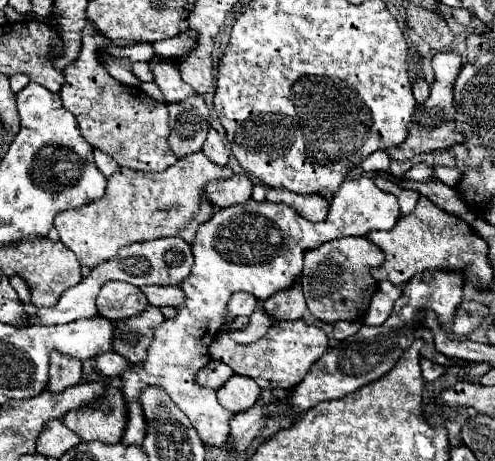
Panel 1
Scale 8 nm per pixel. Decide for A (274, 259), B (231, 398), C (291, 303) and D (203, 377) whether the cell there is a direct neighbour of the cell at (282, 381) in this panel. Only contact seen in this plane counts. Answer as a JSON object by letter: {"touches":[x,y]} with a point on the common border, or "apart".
{"A":{"touches":[210,344]},"B":{"touches":[249,377]},"C":{"touches":[290,319]},"D":{"touches":[224,363]}}

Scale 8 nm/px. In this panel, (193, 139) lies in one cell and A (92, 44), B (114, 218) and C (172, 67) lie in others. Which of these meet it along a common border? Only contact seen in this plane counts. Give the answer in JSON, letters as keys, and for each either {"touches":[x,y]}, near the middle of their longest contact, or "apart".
{"A":{"touches":[170,132]},"B":{"touches":[189,153]},"C":{"touches":[180,100]}}

